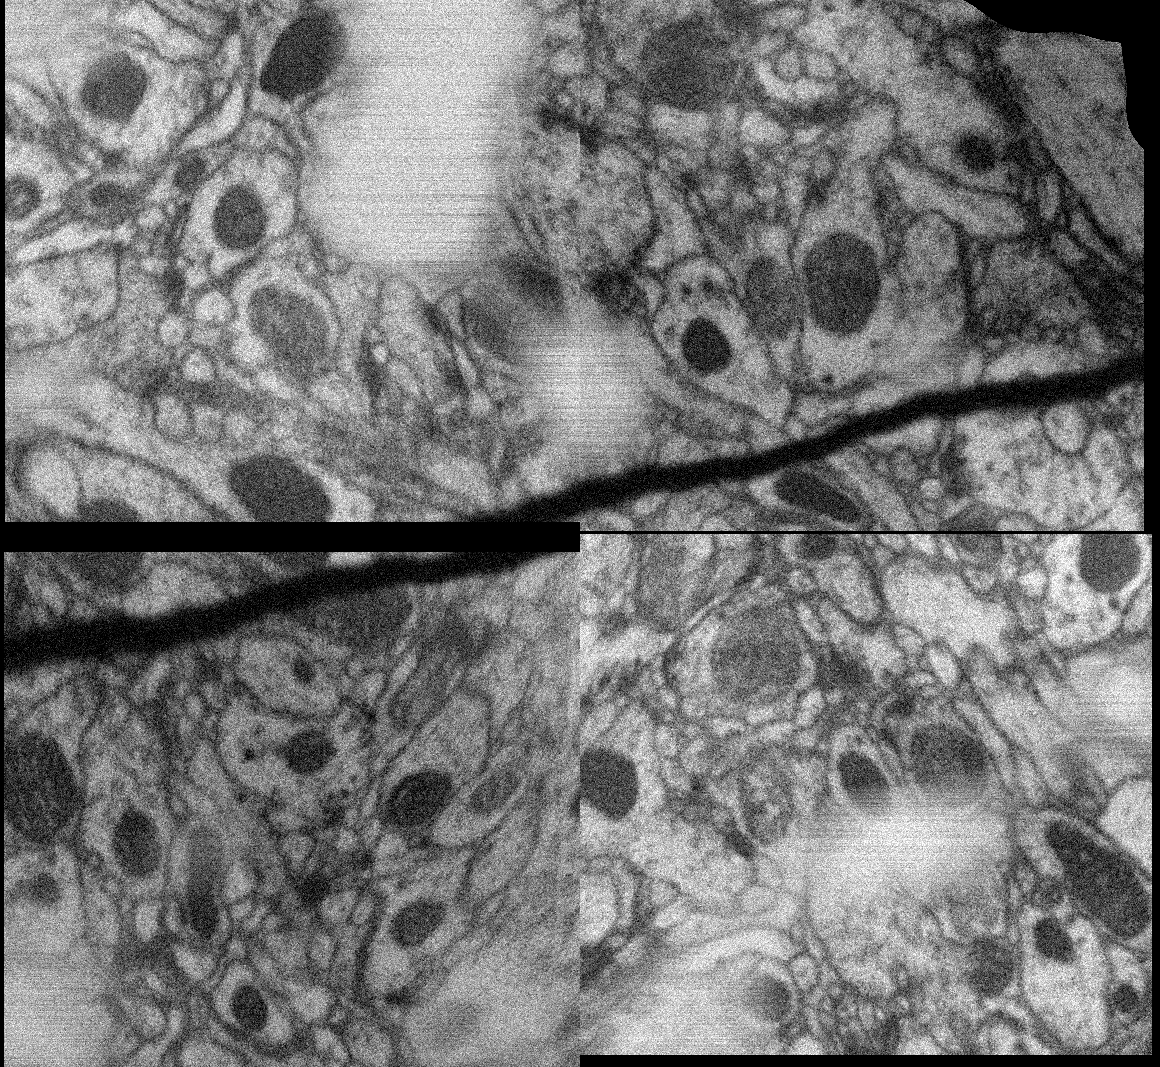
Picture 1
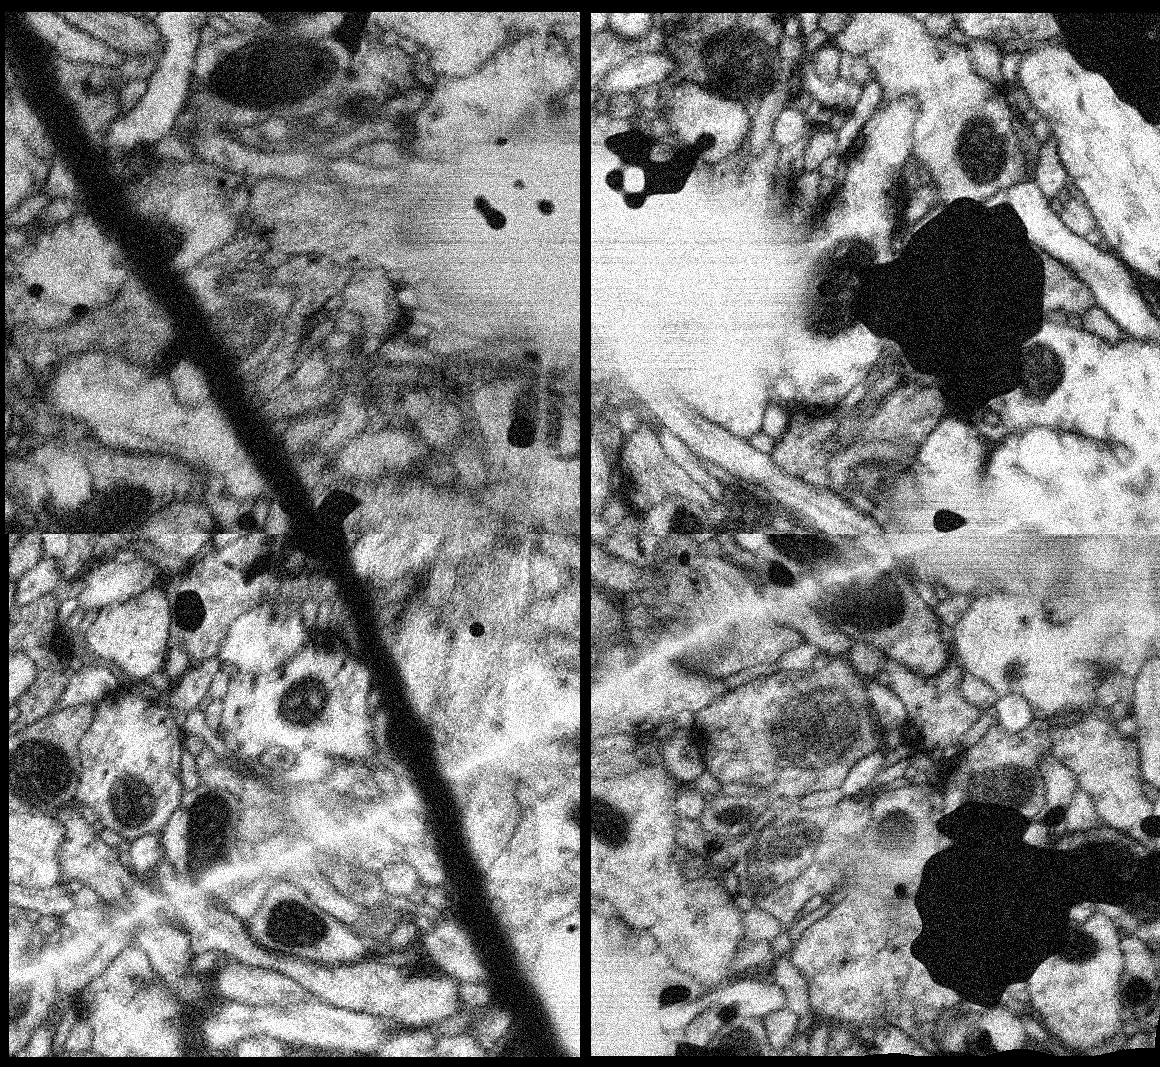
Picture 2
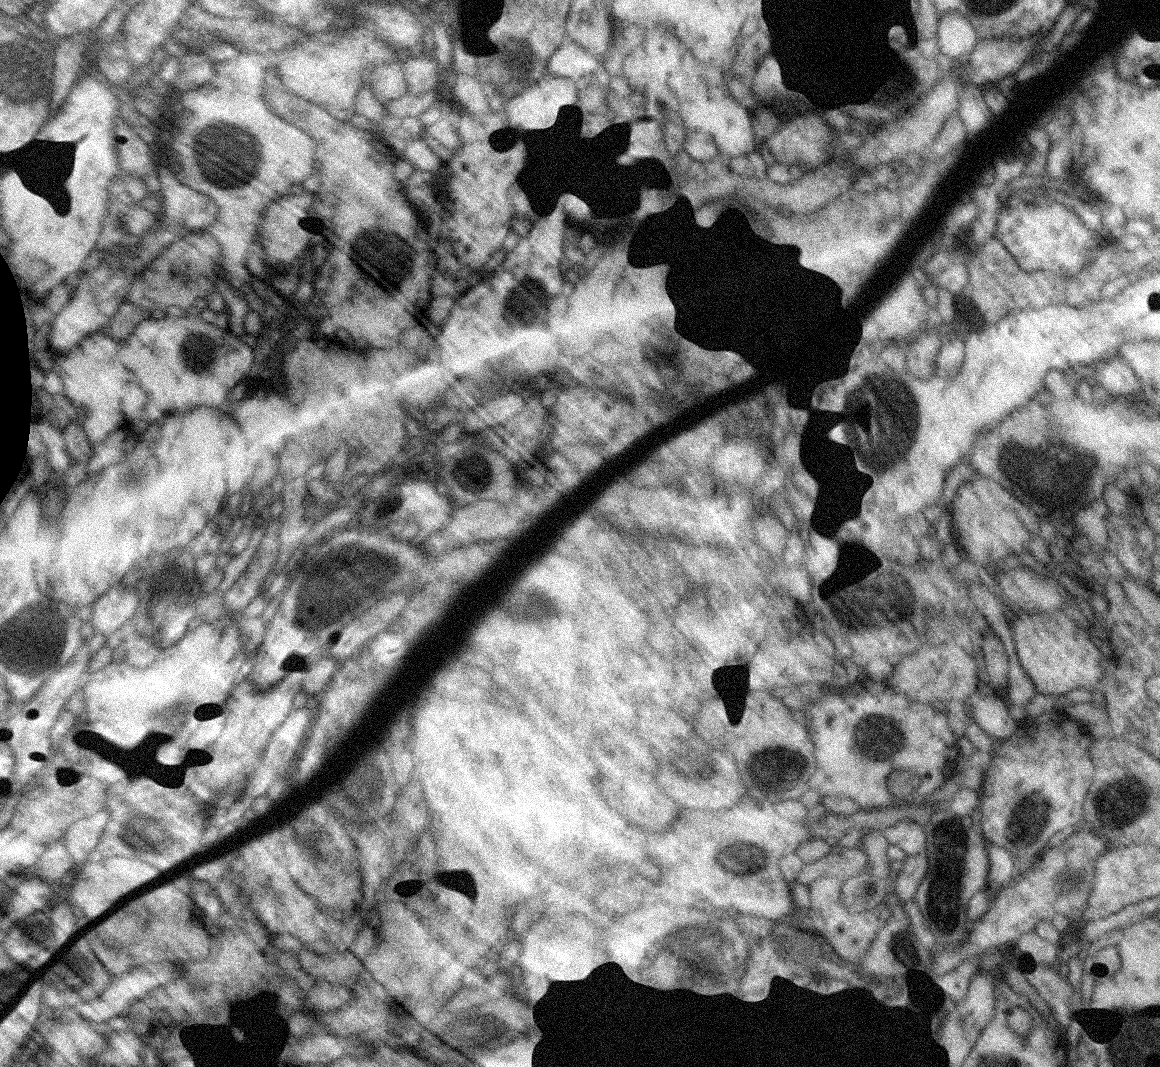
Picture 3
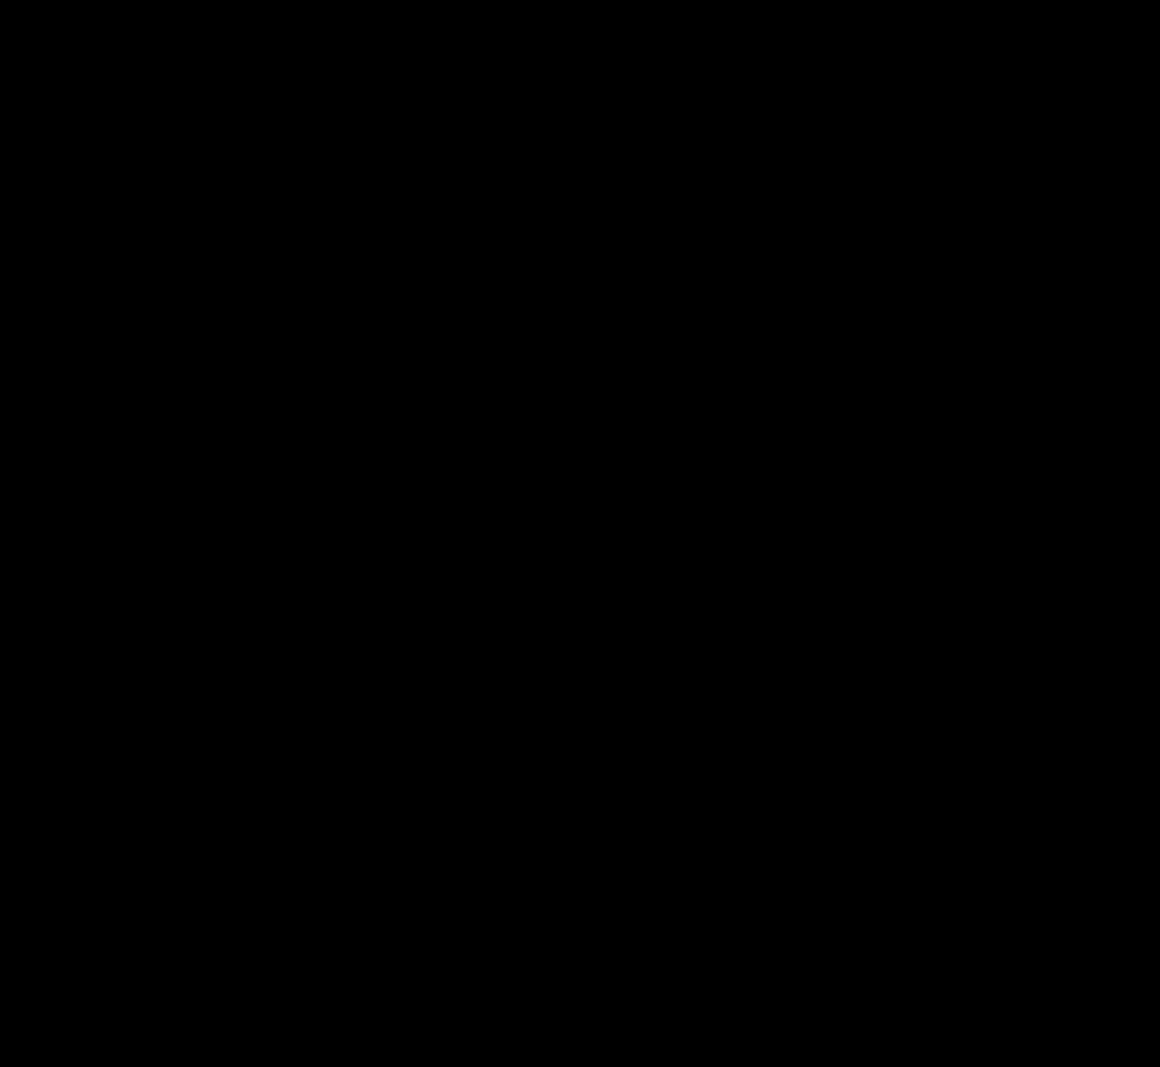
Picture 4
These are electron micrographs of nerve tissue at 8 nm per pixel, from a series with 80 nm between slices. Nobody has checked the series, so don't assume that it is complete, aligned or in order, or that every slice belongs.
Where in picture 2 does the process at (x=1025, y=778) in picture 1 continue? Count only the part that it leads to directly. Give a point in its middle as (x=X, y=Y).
(x=1082, y=816)

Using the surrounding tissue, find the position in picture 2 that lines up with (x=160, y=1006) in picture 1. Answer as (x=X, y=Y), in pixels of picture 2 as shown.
(x=174, y=929)

